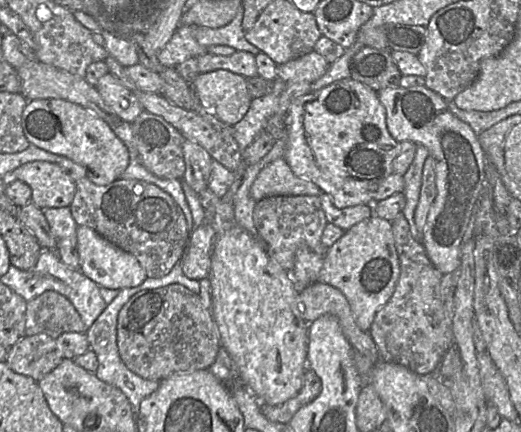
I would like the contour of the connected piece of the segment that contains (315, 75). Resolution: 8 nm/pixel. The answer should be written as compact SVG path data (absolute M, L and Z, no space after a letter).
M312 51L285 64L277 65L277 75L278 79L285 83L314 83L327 72L329 66L324 57Z

